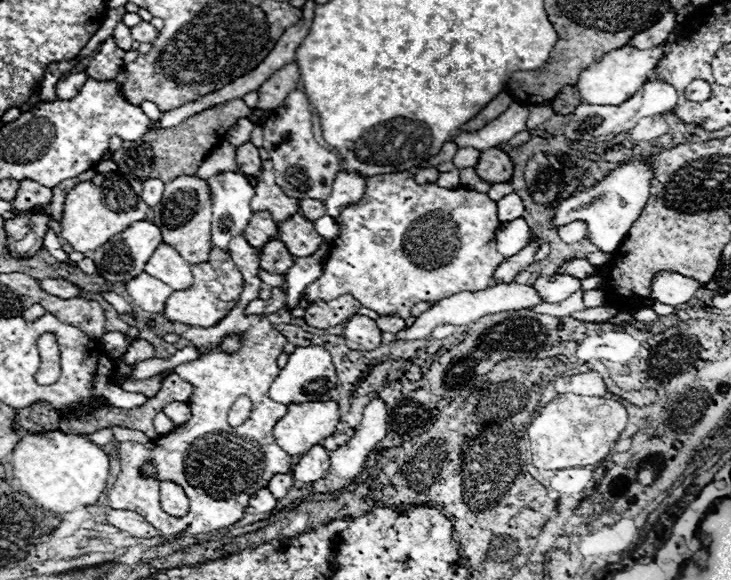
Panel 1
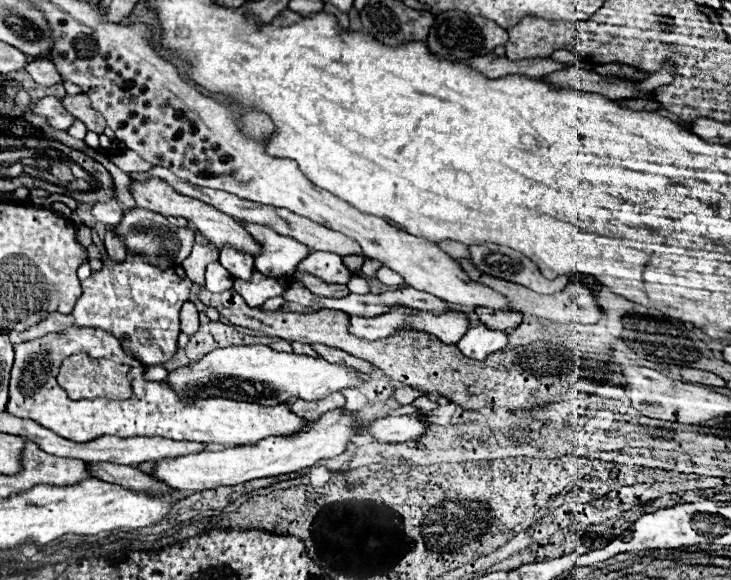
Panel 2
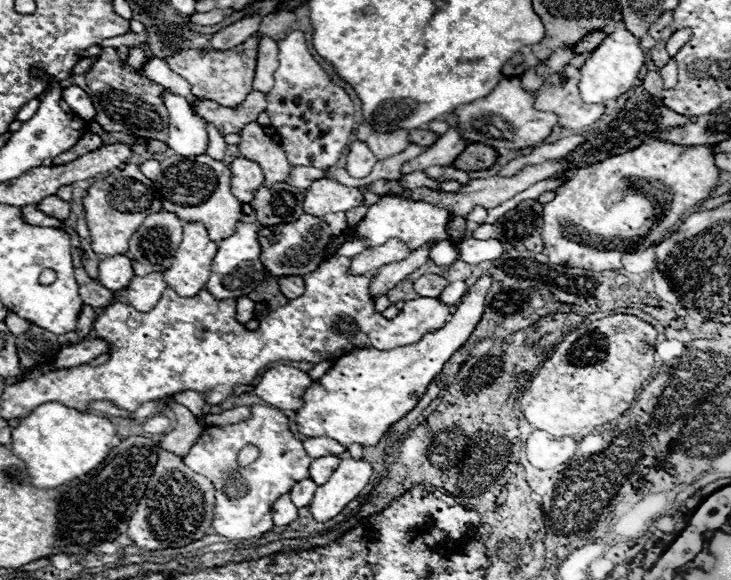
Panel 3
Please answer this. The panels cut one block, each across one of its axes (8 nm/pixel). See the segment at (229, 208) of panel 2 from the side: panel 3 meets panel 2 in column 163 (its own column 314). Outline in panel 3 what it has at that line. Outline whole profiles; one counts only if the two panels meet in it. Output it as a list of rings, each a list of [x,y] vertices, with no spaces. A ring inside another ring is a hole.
[[[292,166],[292,172],[290,172],[290,176],[288,176],[286,182],[292,184],[292,186],[296,186],[296,188],[300,188],[300,190],[306,190],[320,176],[324,176],[324,172],[318,170],[318,168],[294,168]]]

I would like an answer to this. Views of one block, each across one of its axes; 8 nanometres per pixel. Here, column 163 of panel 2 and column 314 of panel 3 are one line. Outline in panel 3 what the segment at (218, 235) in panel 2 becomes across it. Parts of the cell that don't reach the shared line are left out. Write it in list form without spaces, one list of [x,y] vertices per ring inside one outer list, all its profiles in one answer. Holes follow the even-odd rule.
[[[320,178],[312,182],[304,196],[304,212],[324,216],[330,212],[346,212],[364,202],[364,194],[358,188],[344,186],[332,178]]]

